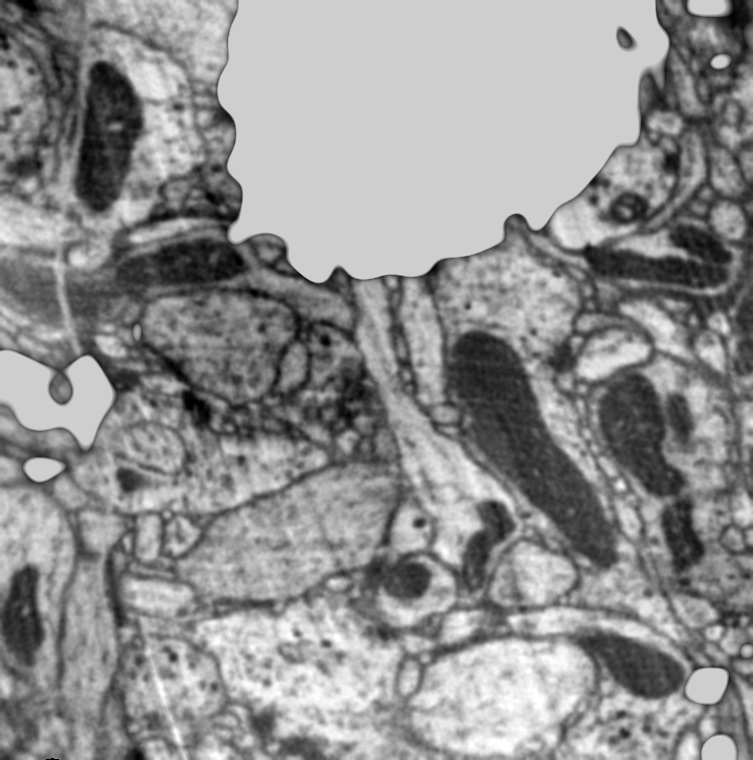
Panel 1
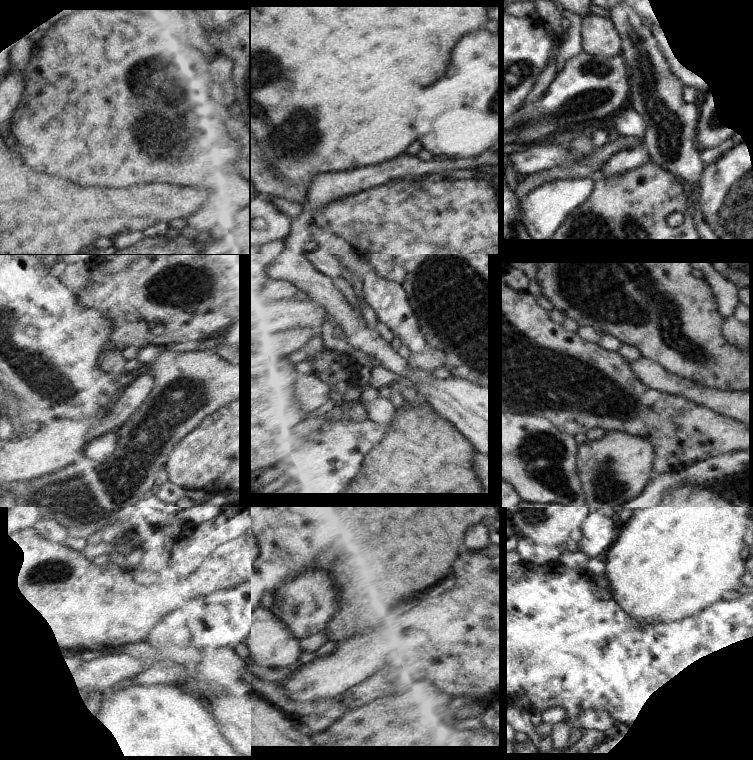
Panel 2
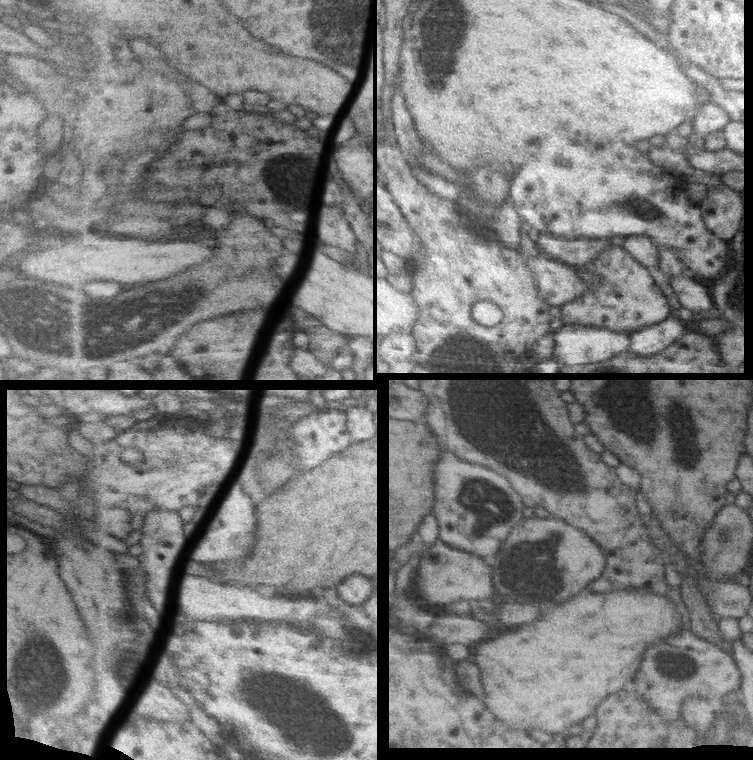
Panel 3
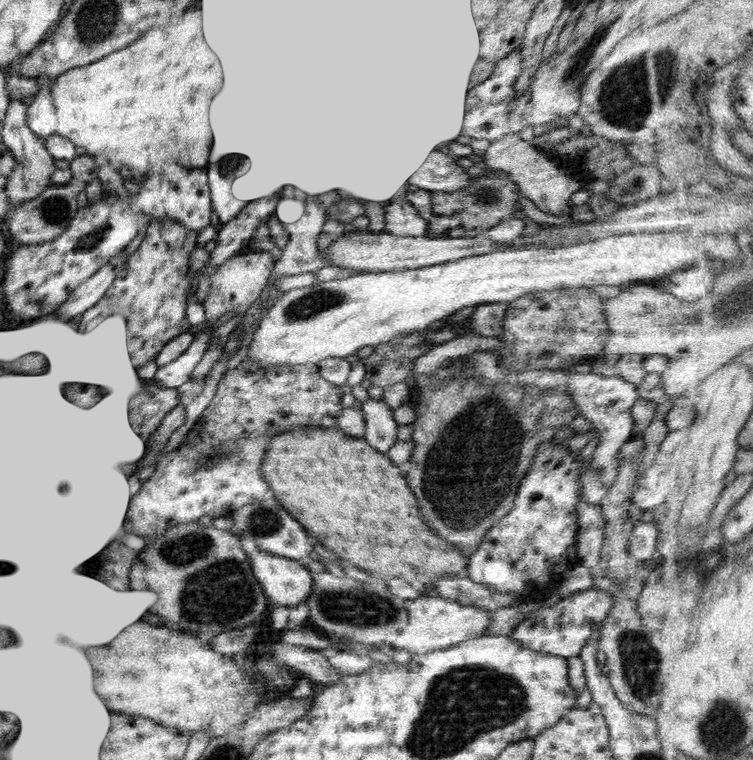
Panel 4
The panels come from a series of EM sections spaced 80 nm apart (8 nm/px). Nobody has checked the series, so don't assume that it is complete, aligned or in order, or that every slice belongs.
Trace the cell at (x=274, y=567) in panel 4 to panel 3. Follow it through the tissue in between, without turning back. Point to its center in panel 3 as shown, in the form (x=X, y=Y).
(x=445, y=575)

